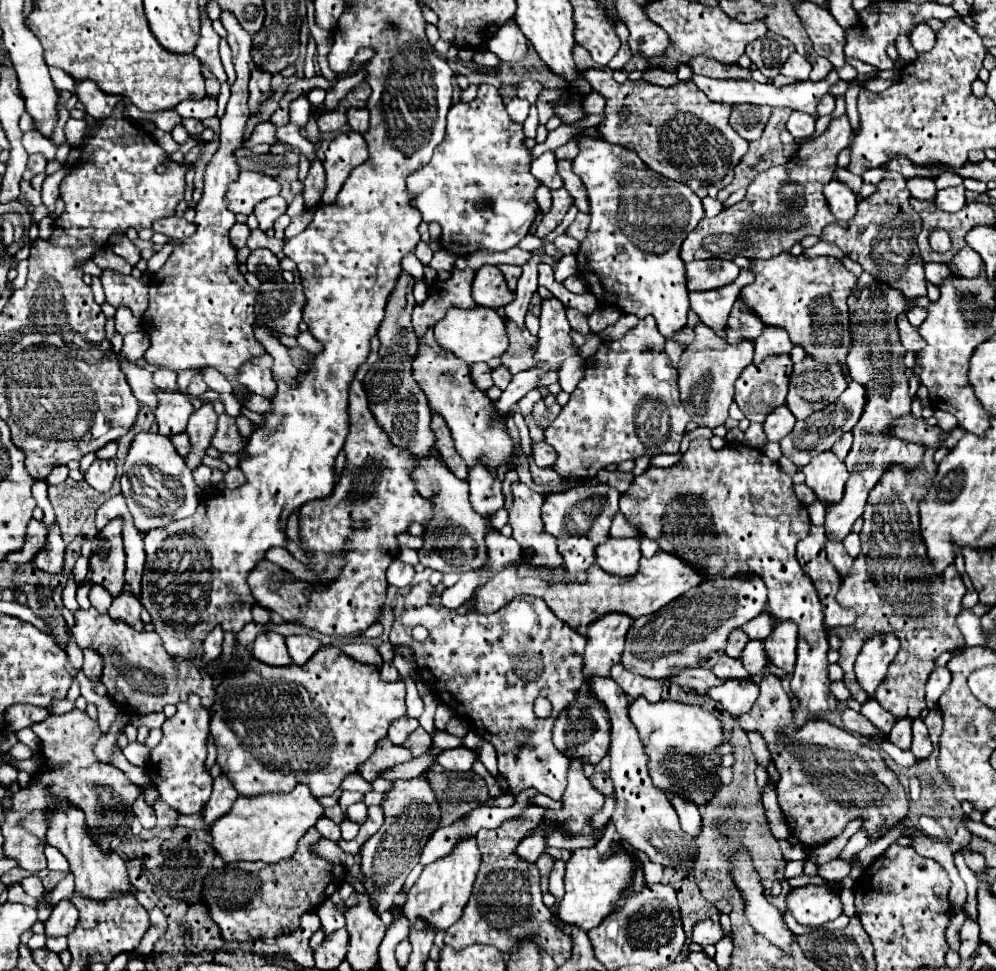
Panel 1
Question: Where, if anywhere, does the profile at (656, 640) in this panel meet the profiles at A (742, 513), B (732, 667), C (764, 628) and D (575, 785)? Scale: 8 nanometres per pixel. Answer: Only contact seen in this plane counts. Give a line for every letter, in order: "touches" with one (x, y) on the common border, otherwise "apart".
A: touches (747, 573)
B: touches (717, 660)
C: touches (753, 618)
D: apart

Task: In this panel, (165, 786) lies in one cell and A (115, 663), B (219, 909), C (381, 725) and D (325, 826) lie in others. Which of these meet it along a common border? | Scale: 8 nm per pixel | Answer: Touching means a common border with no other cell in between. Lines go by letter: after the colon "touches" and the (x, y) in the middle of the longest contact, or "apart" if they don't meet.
A: touches (199, 699)
B: apart
C: touches (209, 722)
D: apart

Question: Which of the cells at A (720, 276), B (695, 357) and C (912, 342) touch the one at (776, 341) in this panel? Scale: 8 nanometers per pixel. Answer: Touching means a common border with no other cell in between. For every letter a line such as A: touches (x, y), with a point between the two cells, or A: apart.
A: apart
B: touches (753, 351)
C: apart

